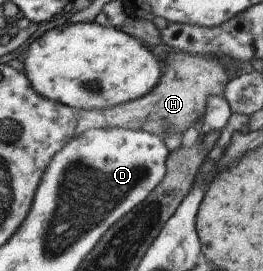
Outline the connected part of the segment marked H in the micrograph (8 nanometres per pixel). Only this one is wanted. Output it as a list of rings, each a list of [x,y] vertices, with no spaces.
[[[170,52],[162,60],[162,74],[158,78],[158,84],[154,84],[152,92],[132,102],[124,102],[124,104],[110,106],[104,110],[80,110],[76,116],[74,136],[94,126],[134,128],[134,130],[144,130],[156,136],[164,136],[166,132],[176,132],[176,134],[184,132],[202,118],[206,98],[220,96],[228,80],[230,78],[226,74],[226,68],[216,56],[194,56],[186,52]]]

